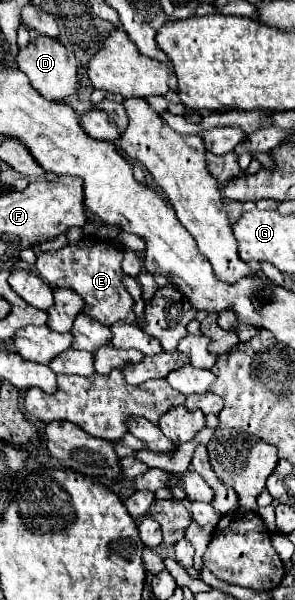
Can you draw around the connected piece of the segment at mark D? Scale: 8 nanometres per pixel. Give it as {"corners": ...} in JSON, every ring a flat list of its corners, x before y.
{"corners":[[43,34,35,36,25,48,19,50,17,68,29,78,31,86,47,100,65,100,77,90,77,60,73,52,69,52,55,38,49,38]]}

